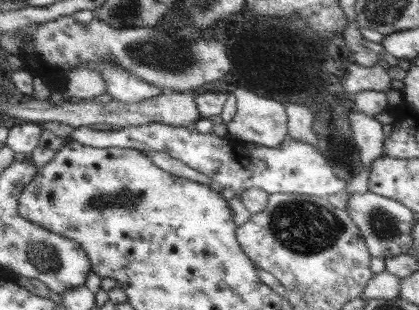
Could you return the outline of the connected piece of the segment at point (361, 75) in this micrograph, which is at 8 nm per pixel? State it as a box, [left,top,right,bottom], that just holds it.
[341,63,397,96]

